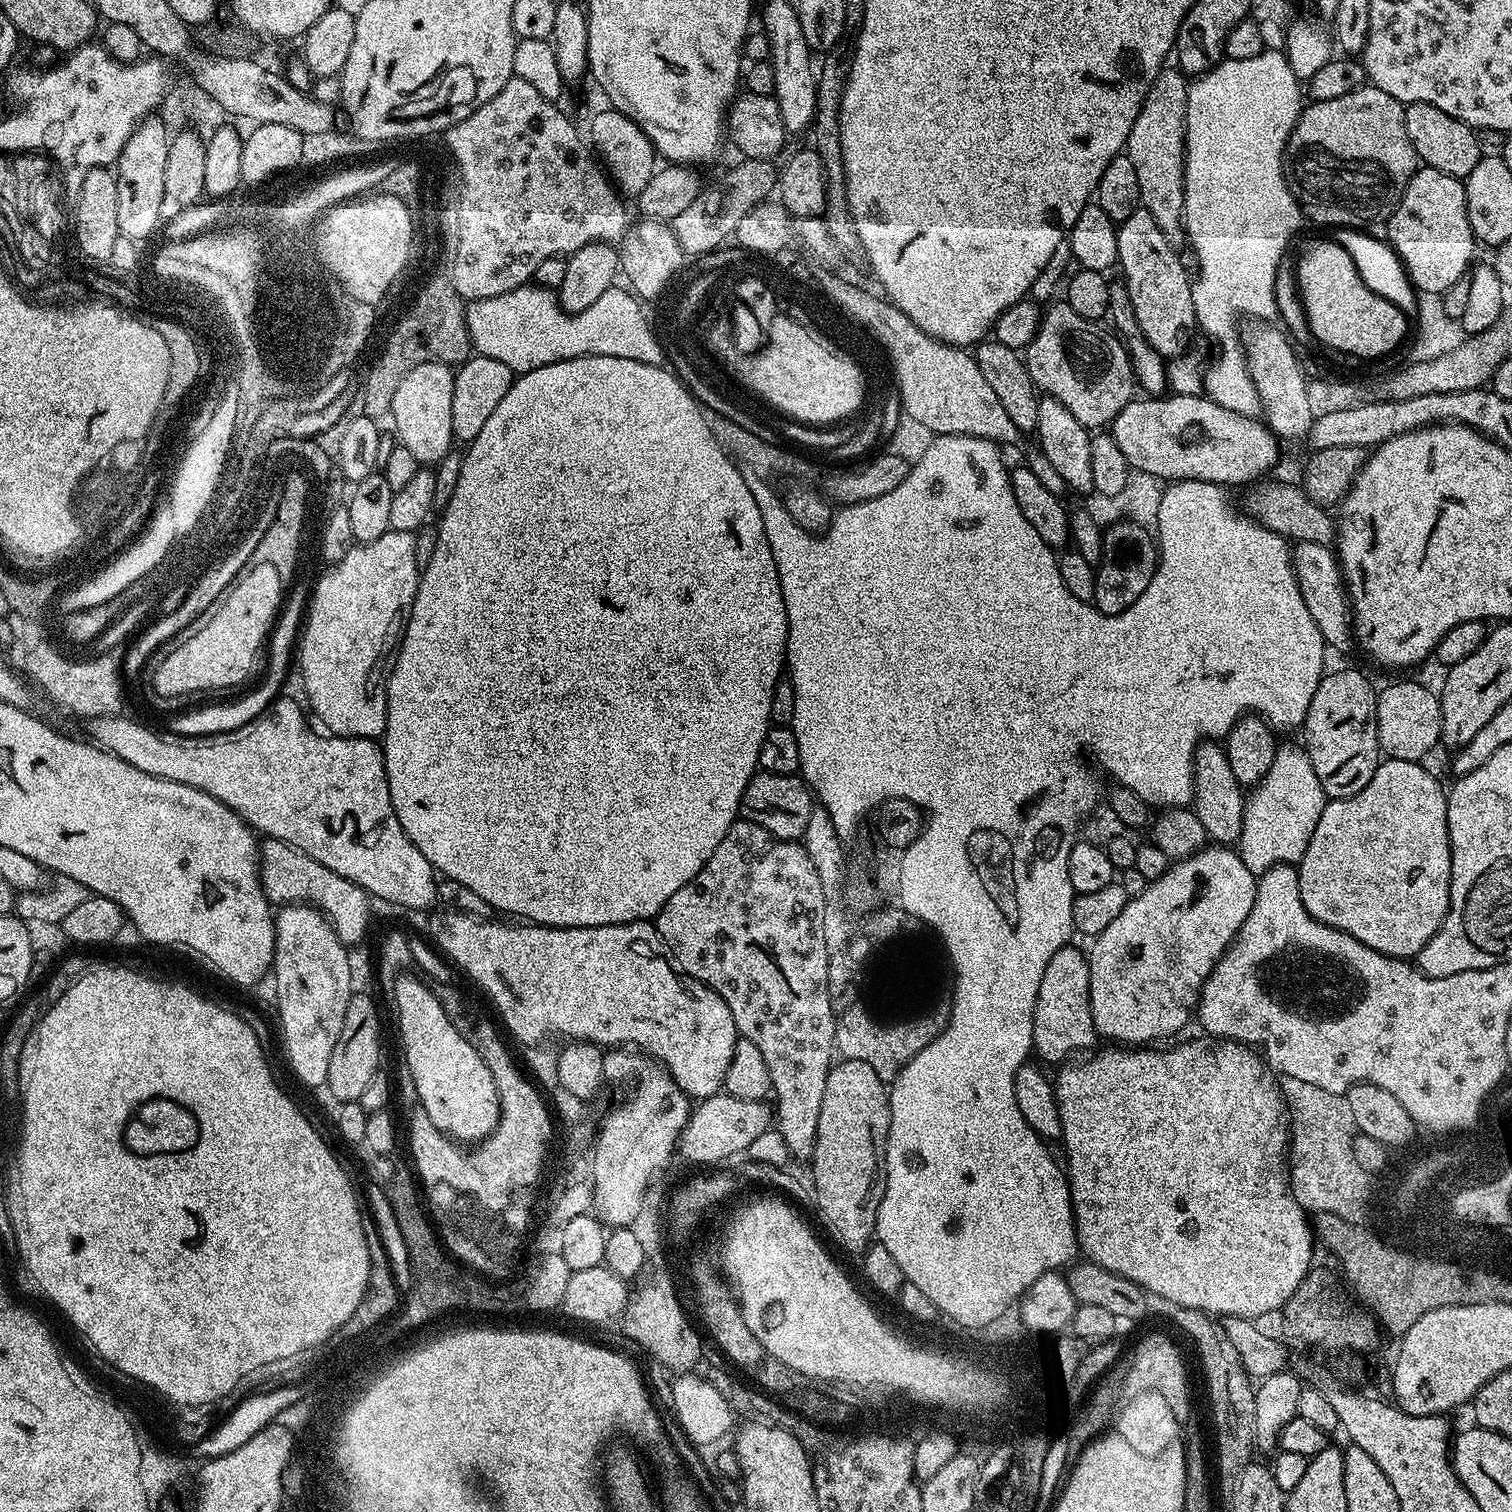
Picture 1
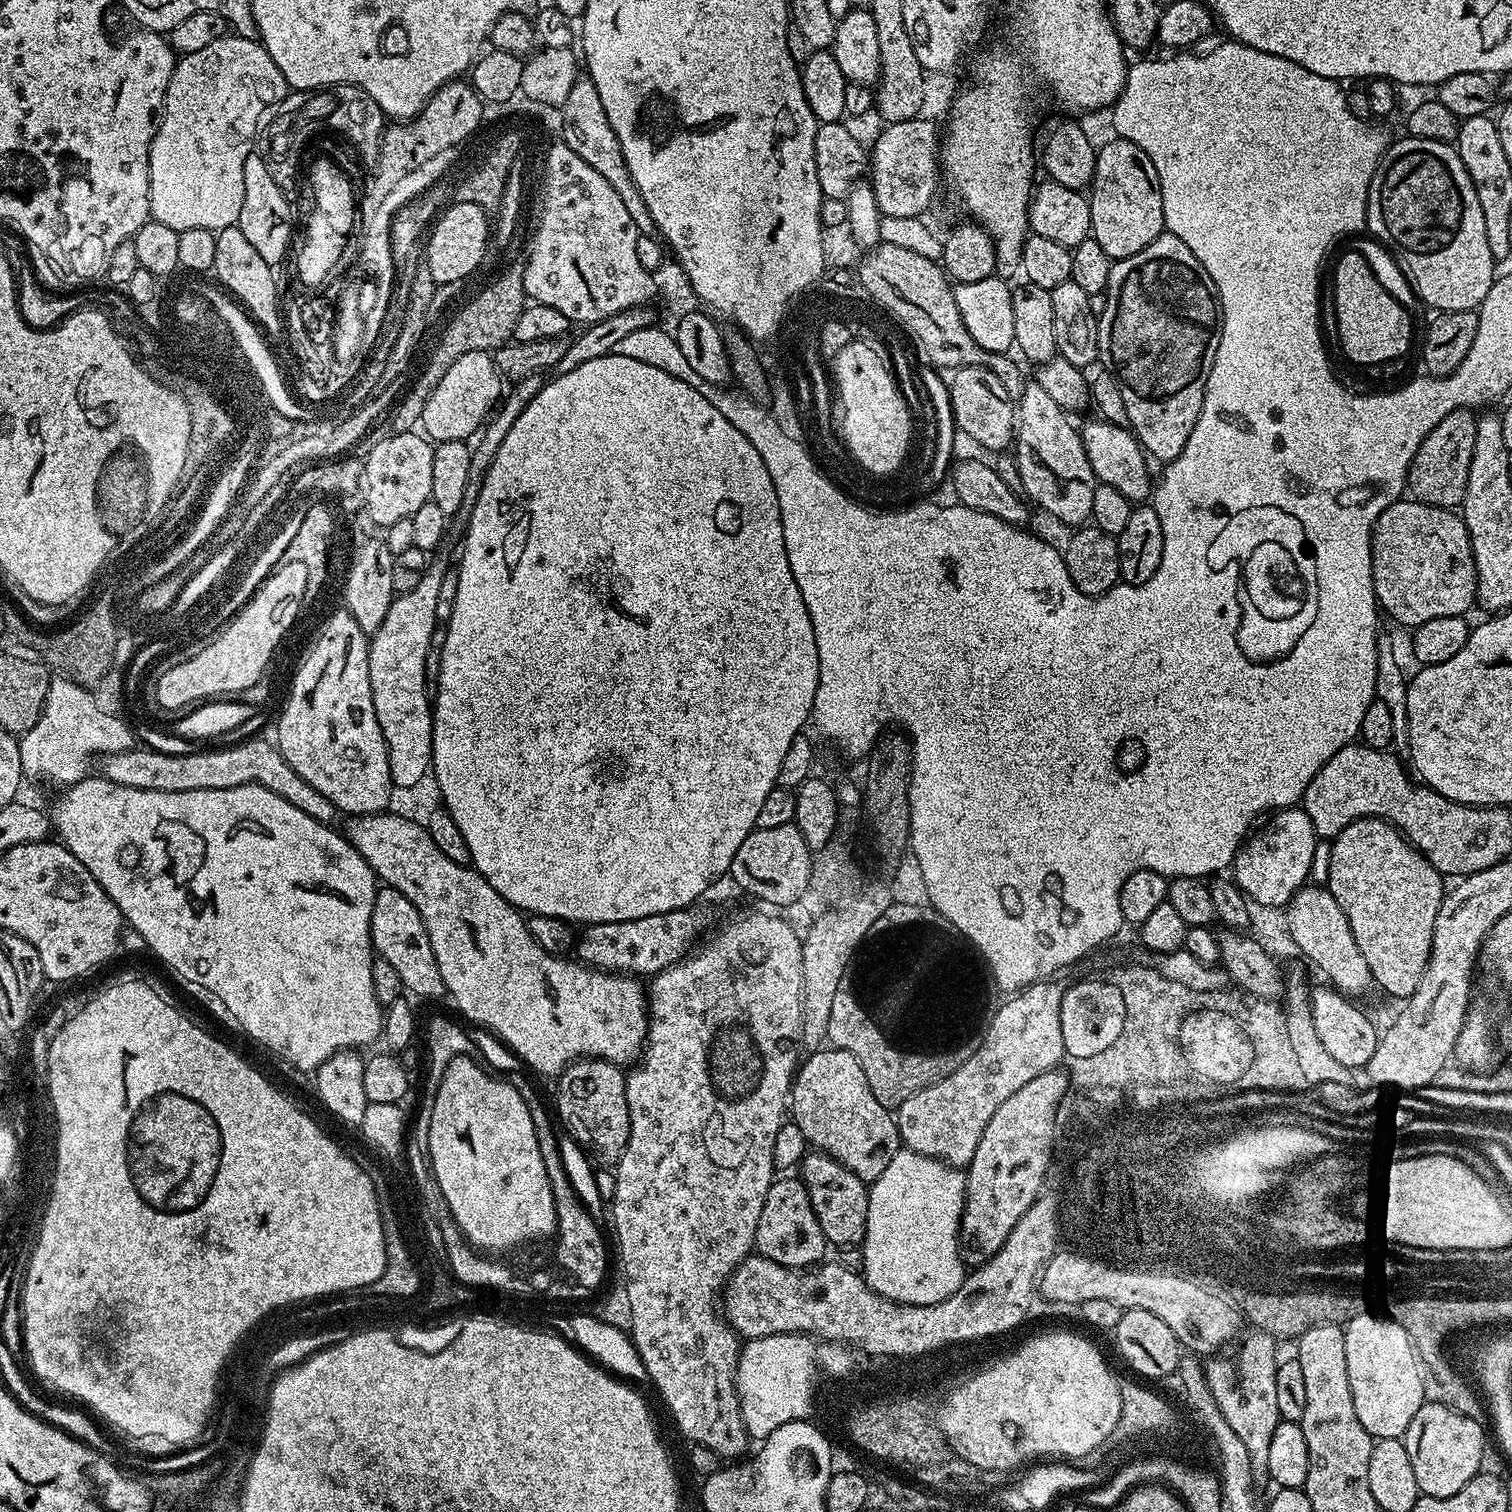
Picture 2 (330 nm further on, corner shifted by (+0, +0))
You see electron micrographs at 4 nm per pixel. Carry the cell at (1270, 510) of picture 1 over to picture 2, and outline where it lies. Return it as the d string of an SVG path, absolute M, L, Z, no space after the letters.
M1411 498L1396 500L1372 527L1372 573L1377 605L1398 623L1405 624L1408 630L1430 622L1430 618L1464 616L1471 610L1472 604L1474 608L1477 603L1476 567L1470 534L1464 525L1463 515L1450 508L1430 506Z

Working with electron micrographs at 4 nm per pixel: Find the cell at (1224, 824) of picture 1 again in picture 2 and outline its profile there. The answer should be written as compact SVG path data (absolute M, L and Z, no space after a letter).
M1303 886L1299 888L1299 890L1294 893L1292 896L1292 900L1286 905L1286 913L1289 922L1289 930L1292 935L1294 943L1297 944L1297 950L1301 957L1309 960L1310 963L1313 964L1314 967L1317 968L1318 971L1321 972L1322 975L1325 976L1327 983L1331 985L1331 987L1335 988L1337 991L1344 993L1347 997L1355 997L1355 992L1368 992L1373 991L1374 981L1372 975L1370 974L1370 966L1366 966L1366 958L1362 954L1362 950L1358 950L1358 942L1354 942L1354 934L1350 930L1350 922L1346 922L1346 914L1342 914L1342 906L1338 906L1338 902L1334 902L1334 898L1328 892L1327 887L1324 886Z

